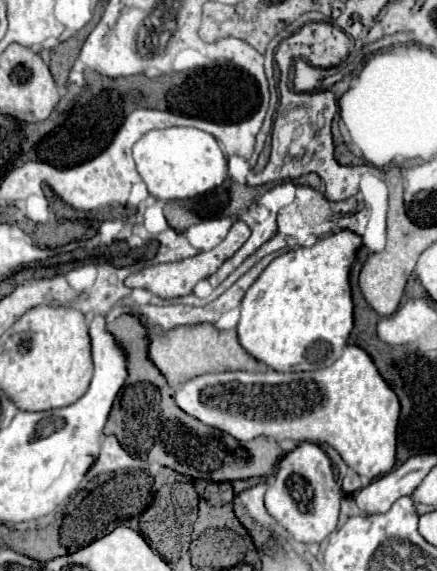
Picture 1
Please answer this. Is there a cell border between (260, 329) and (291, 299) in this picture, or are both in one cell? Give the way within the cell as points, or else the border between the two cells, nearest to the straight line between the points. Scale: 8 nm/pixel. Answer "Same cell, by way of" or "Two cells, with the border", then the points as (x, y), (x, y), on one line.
Same cell, by way of (275, 310), (287, 309)

